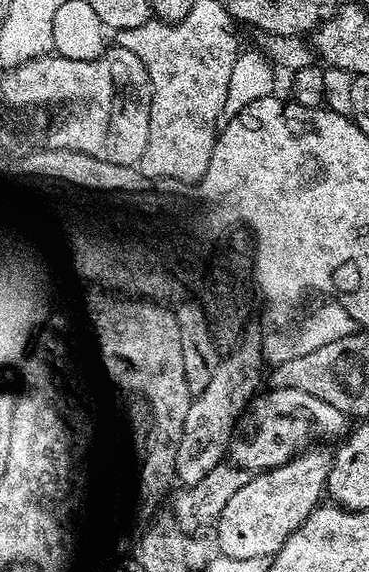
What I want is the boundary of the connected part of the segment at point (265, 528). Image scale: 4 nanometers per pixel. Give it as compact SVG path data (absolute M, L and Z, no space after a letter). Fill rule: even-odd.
M311 446L306 449L311 451L303 450L284 465L257 474L234 496L228 514L221 520L222 532L218 535L223 556L276 556L278 550L297 533L300 525L304 525L308 516L323 502L330 482L330 468L334 465L333 454L318 447L321 446Z

